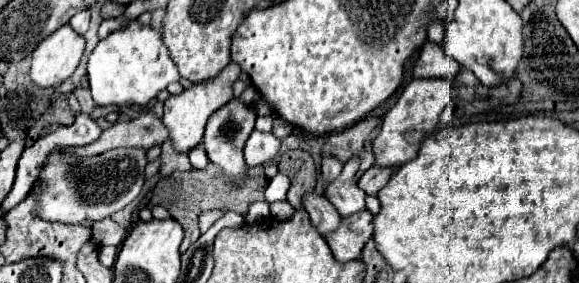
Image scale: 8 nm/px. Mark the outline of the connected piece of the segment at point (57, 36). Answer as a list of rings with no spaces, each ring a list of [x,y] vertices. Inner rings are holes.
[[[68,25],[48,35],[32,53],[32,81],[46,89],[60,85],[68,79],[80,63],[84,51],[84,37],[72,31]]]

